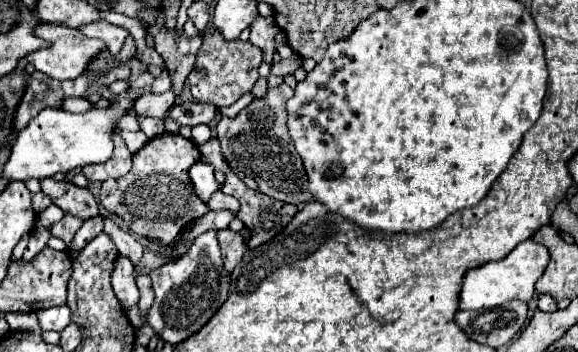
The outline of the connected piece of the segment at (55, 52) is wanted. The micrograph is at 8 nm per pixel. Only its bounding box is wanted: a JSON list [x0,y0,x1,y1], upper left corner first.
[27,23,105,81]

